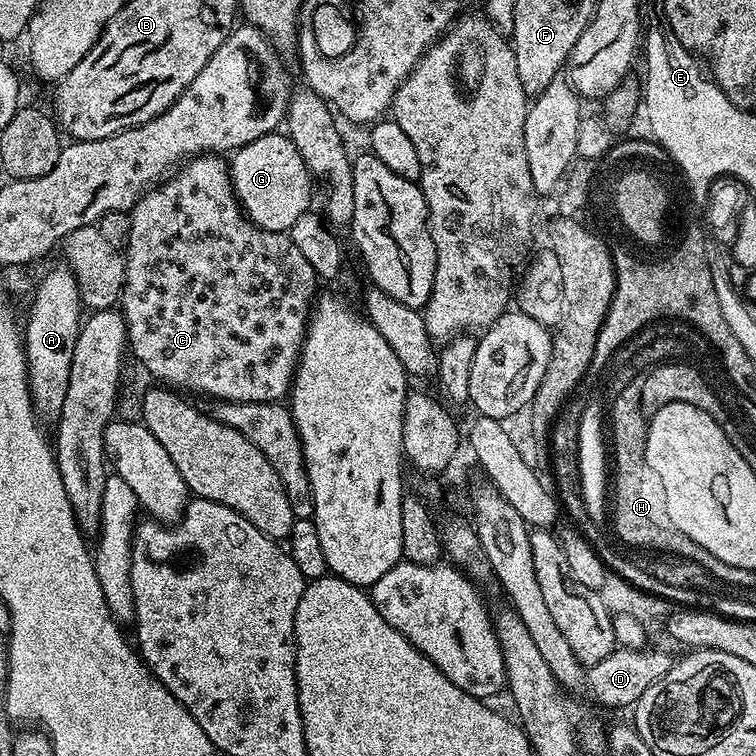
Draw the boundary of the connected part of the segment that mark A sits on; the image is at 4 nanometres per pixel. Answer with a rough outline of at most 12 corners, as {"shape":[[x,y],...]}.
{"shape":[[66,263],[37,282],[22,328],[32,409],[62,414],[82,323]]}

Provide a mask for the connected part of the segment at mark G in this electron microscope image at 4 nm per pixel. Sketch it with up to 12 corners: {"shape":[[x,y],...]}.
{"shape":[[279,131],[230,156],[244,215],[288,232],[314,181]]}

